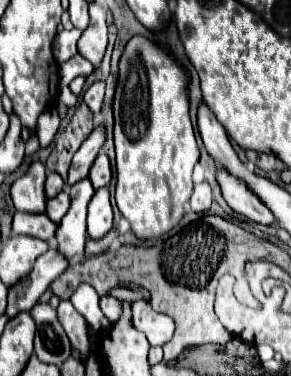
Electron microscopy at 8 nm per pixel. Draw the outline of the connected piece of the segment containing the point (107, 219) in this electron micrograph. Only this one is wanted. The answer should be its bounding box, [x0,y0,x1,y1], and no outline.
[88,189,112,239]

